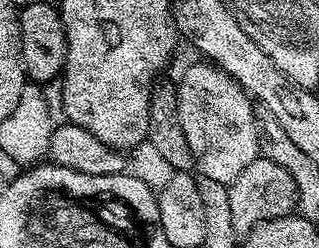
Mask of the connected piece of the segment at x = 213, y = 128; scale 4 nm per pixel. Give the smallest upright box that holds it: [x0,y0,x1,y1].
[177,92,261,184]

